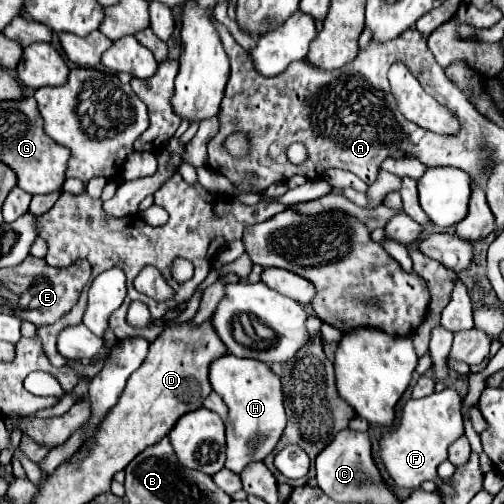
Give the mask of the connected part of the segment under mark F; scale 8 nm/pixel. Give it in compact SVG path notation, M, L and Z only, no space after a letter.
M453 388L433 392L431 396L409 400L401 410L401 422L393 432L385 432L379 440L379 456L395 486L419 488L421 482L437 482L437 466L447 460L447 448L463 434L461 396Z

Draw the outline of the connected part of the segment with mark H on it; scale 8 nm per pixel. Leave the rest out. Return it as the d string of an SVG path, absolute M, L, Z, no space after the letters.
M223 354L209 366L209 382L229 408L229 418L225 421L225 468L241 474L247 464L263 460L277 446L285 430L285 406L279 376L265 362Z

